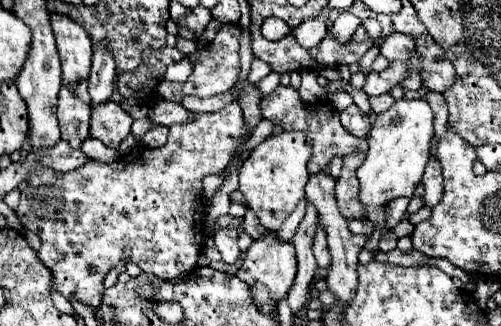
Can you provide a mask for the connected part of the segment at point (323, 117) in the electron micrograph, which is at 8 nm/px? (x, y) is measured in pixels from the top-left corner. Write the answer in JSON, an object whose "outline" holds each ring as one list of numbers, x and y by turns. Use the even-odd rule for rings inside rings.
{"outline":[[279,84,271,94,263,96,261,112,263,112,263,118,271,120,273,124,279,124,283,130,301,130,311,138,311,142,313,142,313,156,309,160,311,172,325,168,335,156,347,156,351,152,365,152,365,148,367,148,367,140,355,138,343,128,343,124,339,122,339,112,333,108,333,104,329,104,329,102,305,104,305,102,301,102,299,92,293,90,291,86]]}

